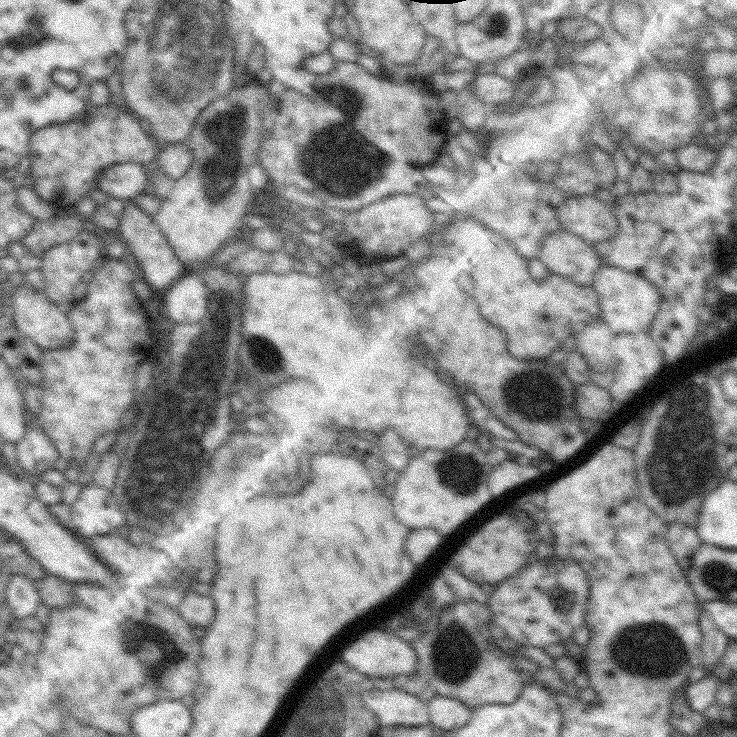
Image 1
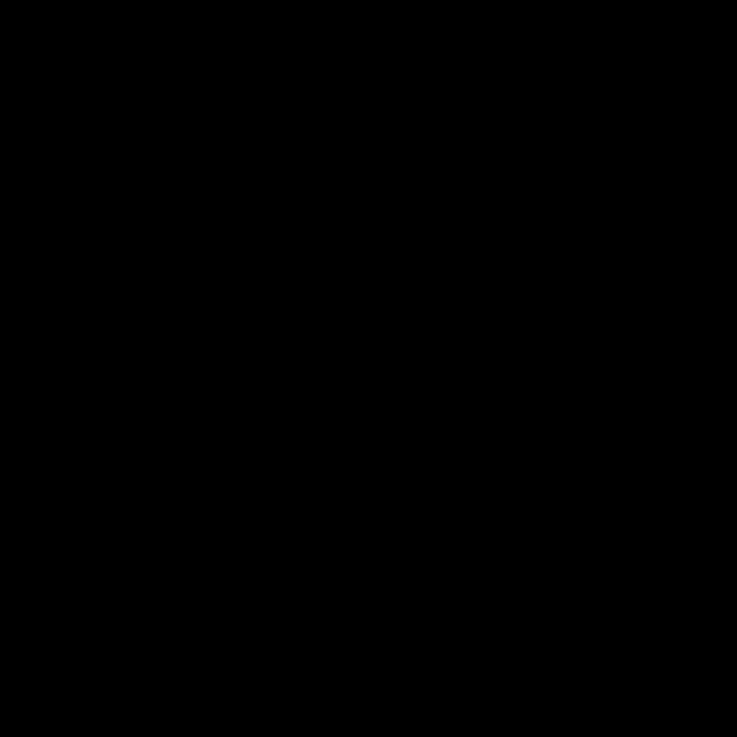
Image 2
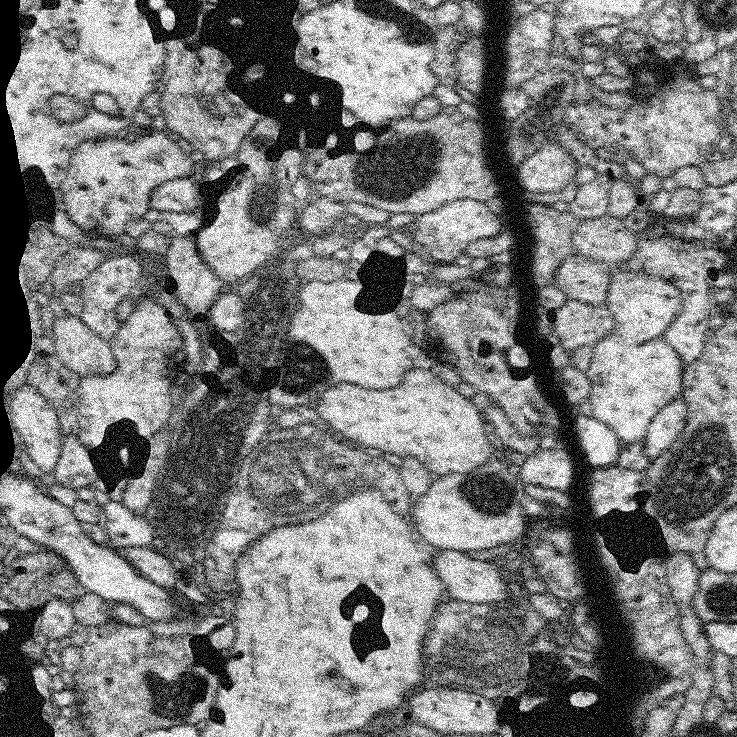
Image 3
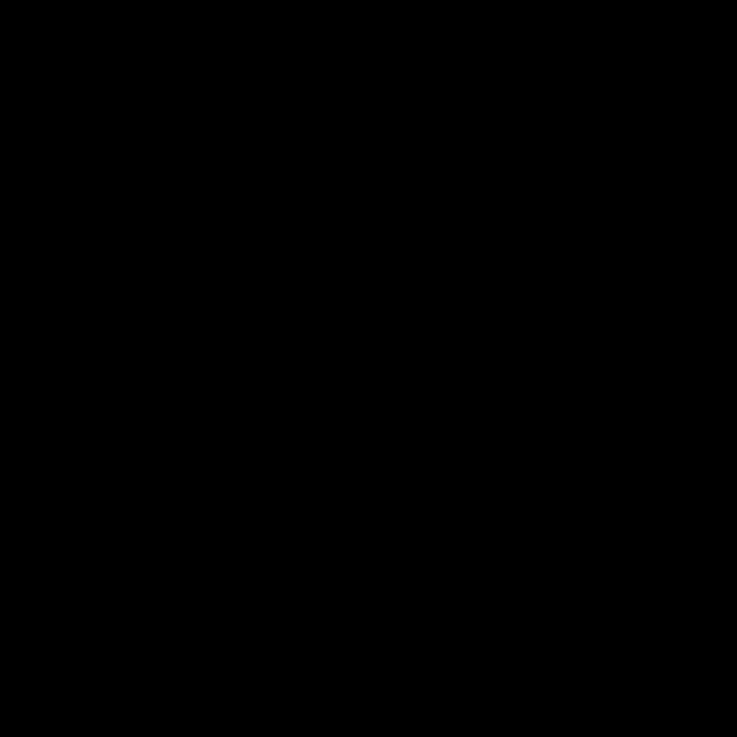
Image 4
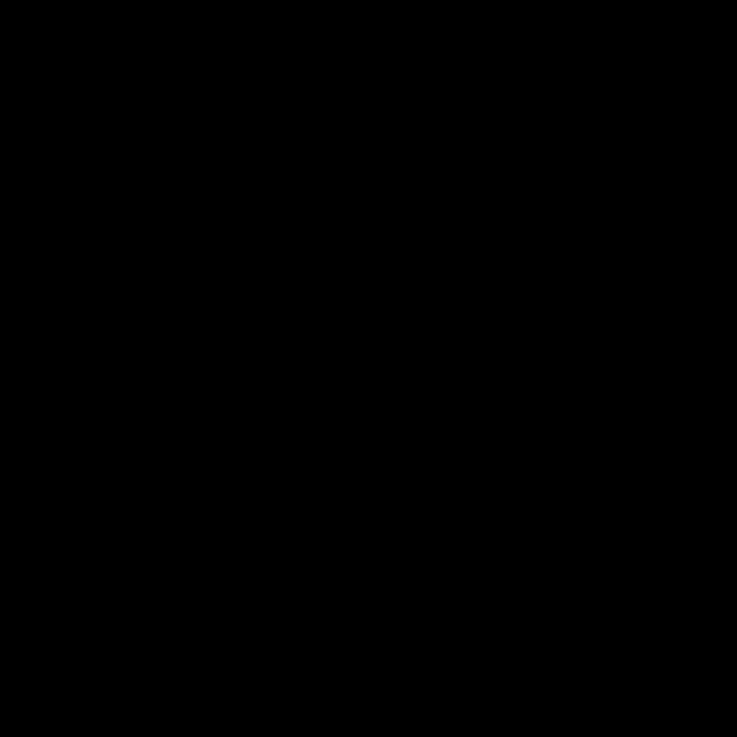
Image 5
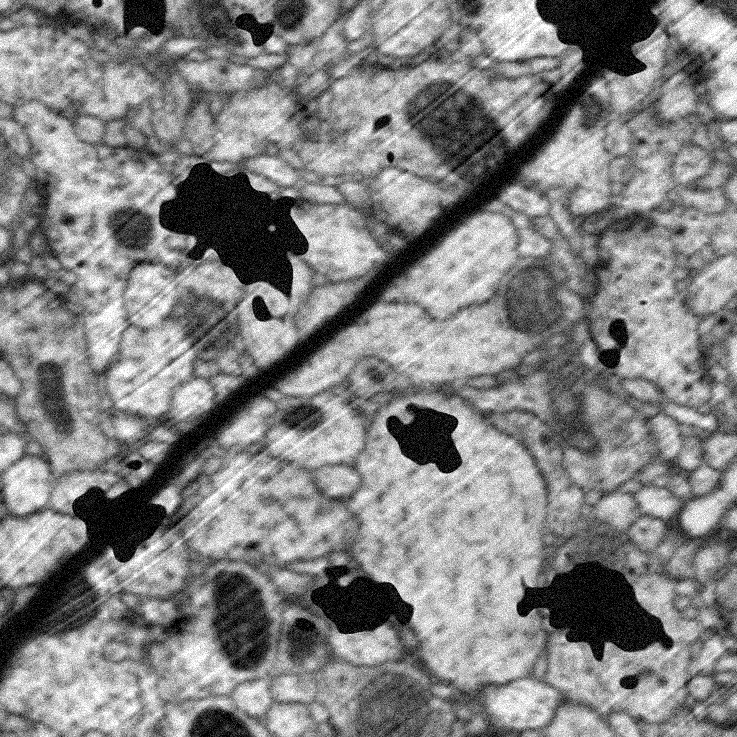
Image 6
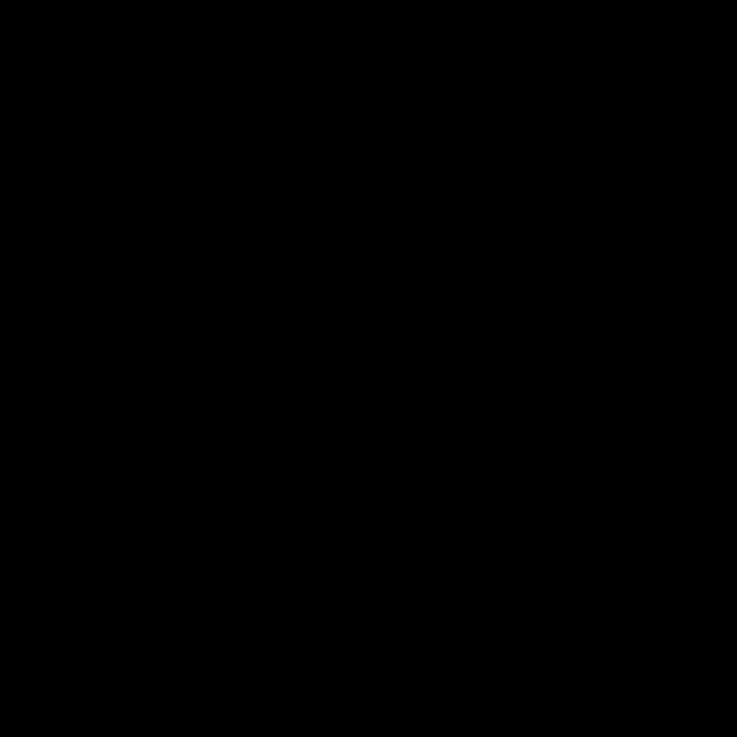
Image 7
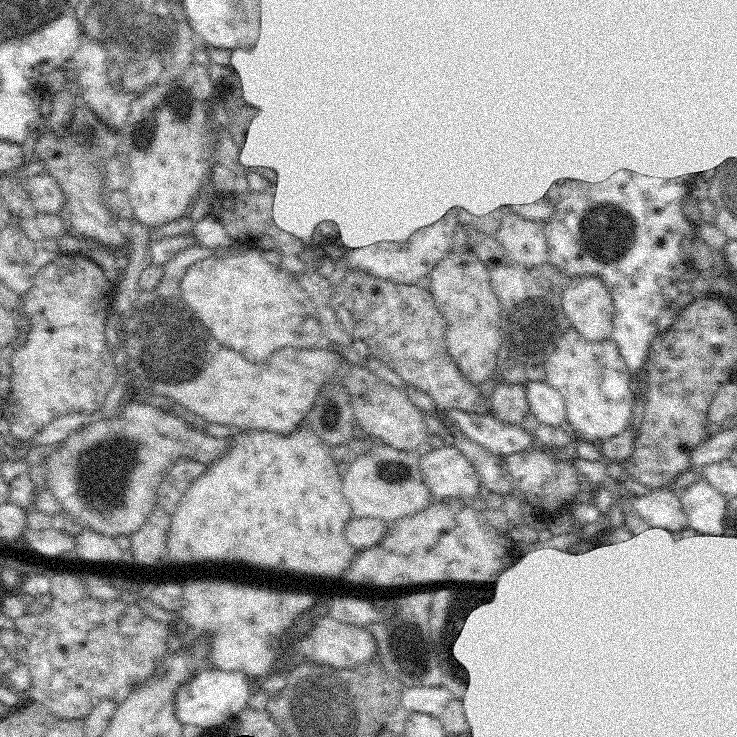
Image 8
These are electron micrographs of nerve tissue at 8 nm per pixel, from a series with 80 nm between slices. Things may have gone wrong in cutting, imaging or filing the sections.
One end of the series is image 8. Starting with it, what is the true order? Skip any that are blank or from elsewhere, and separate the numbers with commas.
8, 6, 1, 3

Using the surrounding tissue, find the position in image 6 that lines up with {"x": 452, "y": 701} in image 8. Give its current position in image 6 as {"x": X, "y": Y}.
{"x": 258, "y": 685}

